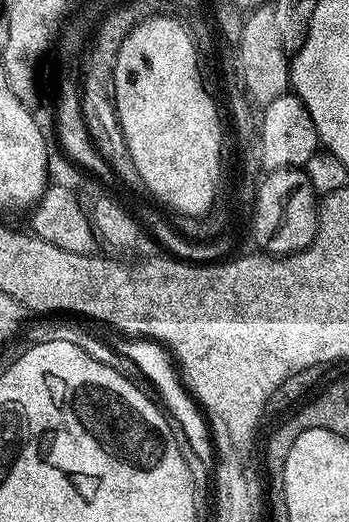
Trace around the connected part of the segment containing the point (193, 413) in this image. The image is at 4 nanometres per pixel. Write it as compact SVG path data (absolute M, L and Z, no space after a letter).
M116 336L118 338L111 339L111 346L118 354L130 358L140 368L142 377L147 383L149 382L156 388L160 394L159 399L167 412L167 415L182 426L183 434L188 444L192 447L192 452L196 452L196 456L208 466L214 462L214 446L210 440L208 426L205 422L207 419L201 410L201 407L193 399L193 395L186 389L182 380L179 378L177 369L173 364L169 351L161 344L153 339L130 339L126 336Z

